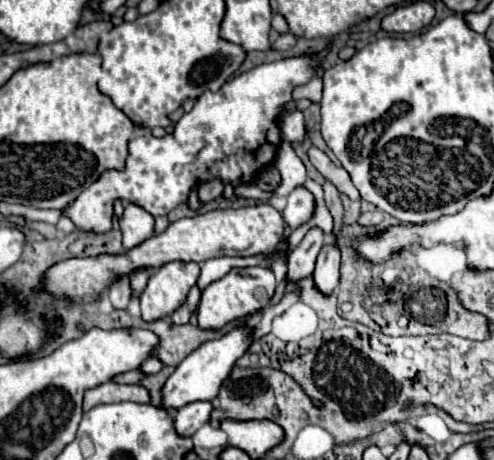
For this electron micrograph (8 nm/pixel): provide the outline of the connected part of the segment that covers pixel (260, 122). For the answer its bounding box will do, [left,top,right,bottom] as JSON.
[63,56,317,232]

